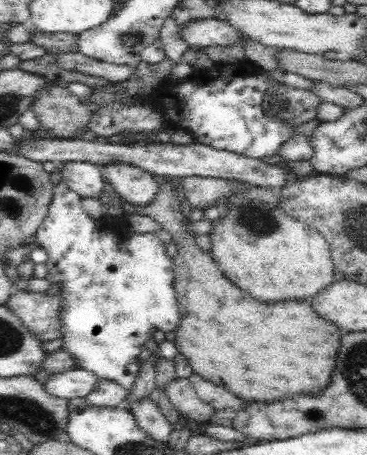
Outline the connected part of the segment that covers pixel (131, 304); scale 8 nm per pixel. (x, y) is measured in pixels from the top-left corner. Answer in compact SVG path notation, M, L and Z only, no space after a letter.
M65 183L53 187L53 199L49 213L37 231L39 247L47 254L45 278L49 285L59 285L60 301L59 339L63 341L60 350L74 359L75 368L84 369L101 379L108 378L120 386L131 389L139 373L137 356L141 346L148 340L151 329L175 331L180 320L176 292L173 289L172 262L165 253L164 243L154 233L127 231L127 237L112 235L107 227L101 227L98 220L87 217L80 207L80 200Z

